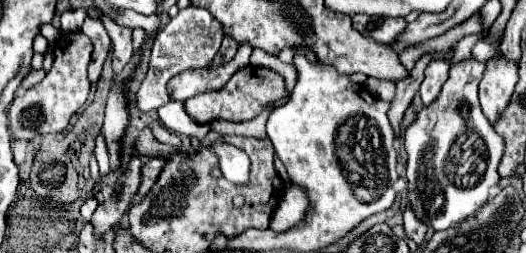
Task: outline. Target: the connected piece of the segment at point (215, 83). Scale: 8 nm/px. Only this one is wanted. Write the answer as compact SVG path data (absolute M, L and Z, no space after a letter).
M239 47L235 59L231 59L221 67L183 71L181 75L175 75L169 81L169 93L173 95L175 101L187 101L189 97L199 93L219 91L221 87L225 87L225 83L231 79L235 71L249 65L249 55L251 55L251 47Z

